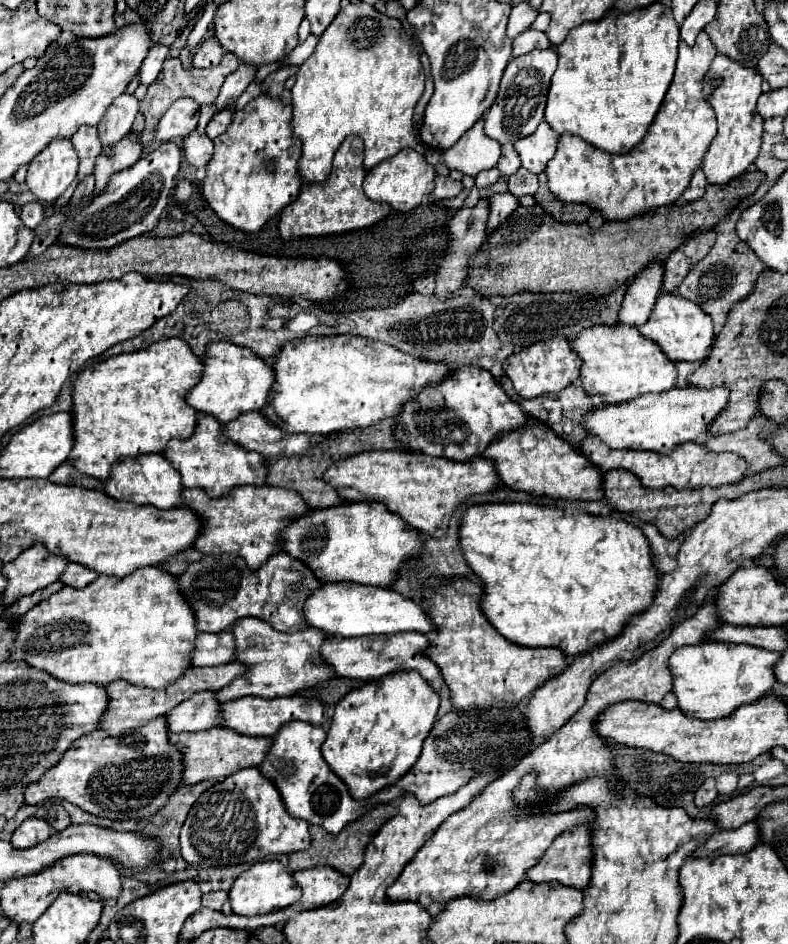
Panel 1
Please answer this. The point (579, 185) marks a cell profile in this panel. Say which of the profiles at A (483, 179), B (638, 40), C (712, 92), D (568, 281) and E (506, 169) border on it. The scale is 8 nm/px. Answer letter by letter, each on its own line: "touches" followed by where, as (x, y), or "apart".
A: apart
B: touches (648, 126)
C: touches (710, 107)
D: touches (642, 212)
E: apart

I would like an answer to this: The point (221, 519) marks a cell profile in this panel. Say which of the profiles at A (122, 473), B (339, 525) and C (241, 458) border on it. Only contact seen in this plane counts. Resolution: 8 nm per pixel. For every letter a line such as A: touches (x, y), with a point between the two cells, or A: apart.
A: touches (180, 496)
B: touches (286, 525)
C: touches (222, 495)

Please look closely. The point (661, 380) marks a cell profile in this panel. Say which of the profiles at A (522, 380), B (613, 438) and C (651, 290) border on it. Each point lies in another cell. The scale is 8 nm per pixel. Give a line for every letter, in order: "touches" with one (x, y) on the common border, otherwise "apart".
A: touches (578, 357)
B: touches (639, 396)
C: touches (626, 324)

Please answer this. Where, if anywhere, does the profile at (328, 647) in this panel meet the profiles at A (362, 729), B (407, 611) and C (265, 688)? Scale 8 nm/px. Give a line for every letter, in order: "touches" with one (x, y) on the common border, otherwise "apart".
A: touches (403, 669)
B: touches (379, 634)
C: touches (322, 658)

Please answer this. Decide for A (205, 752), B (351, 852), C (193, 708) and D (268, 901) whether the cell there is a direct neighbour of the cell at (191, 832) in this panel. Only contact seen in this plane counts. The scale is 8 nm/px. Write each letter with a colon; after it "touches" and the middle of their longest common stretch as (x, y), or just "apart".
A: touches (236, 772)
B: touches (309, 845)
C: apart
D: touches (263, 860)

